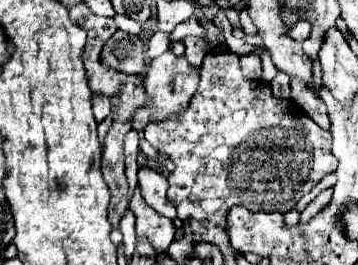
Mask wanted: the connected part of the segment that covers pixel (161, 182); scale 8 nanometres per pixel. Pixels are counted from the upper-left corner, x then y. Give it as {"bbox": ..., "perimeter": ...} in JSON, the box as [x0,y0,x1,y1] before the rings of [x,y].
{"bbox":[139,167,175,219],"perimeter":[[[141,167],[139,173],[139,187],[141,187],[141,193],[145,197],[145,201],[163,217],[169,217],[169,219],[175,219],[175,207],[167,201],[165,197],[165,191],[167,191],[167,179],[163,173],[155,171],[155,169],[147,169],[147,167]]]}

